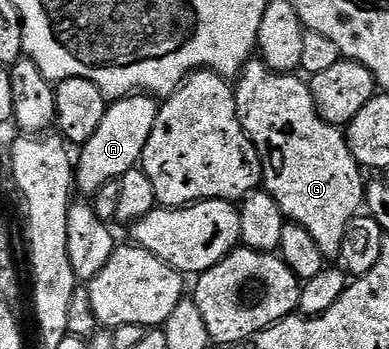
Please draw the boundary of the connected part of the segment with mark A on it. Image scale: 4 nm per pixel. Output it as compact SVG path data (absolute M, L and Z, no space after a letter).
M148 94L123 96L114 99L106 107L103 122L99 122L99 130L91 134L87 143L80 145L81 157L75 160L76 191L94 194L104 184L120 180L127 170L140 165L147 138L151 138L151 130L155 126L158 107L158 101Z

